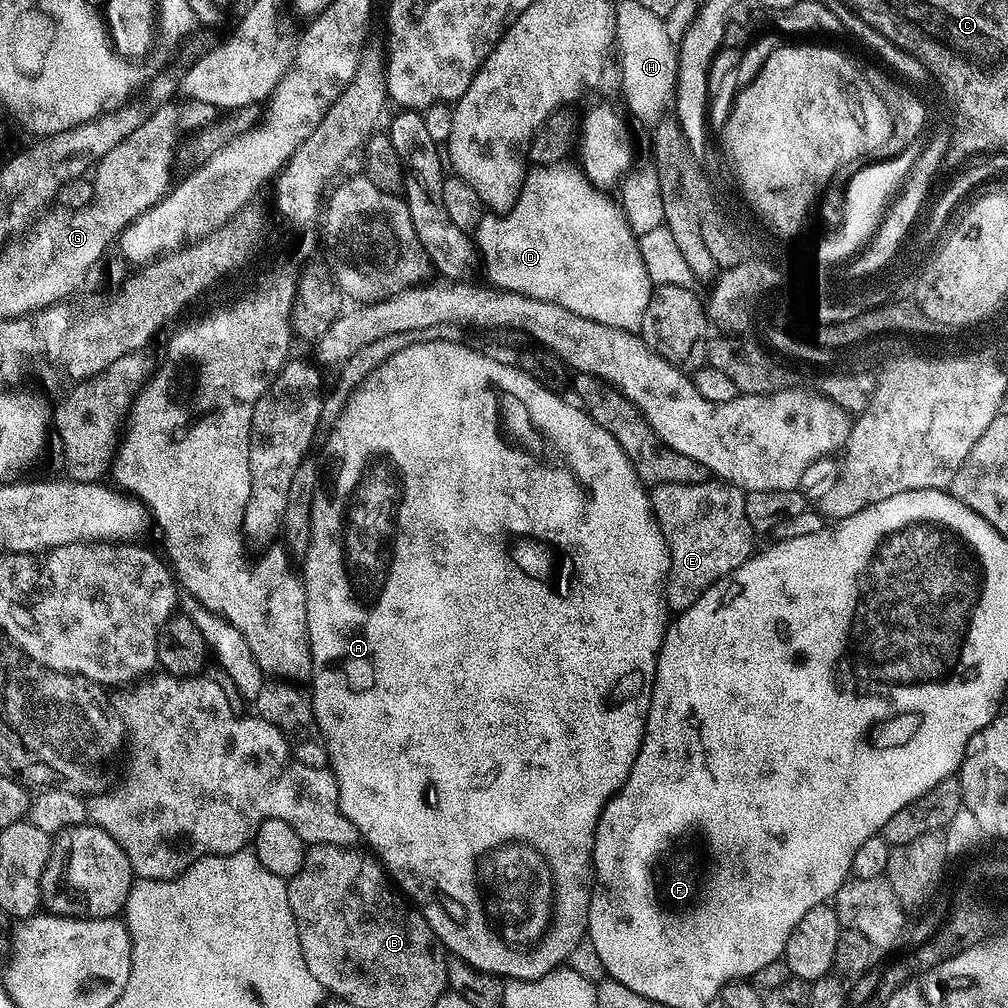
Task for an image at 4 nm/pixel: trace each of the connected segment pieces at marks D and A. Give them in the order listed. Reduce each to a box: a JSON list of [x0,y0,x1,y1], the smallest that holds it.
[[474,162,654,333],[302,340,670,980]]

